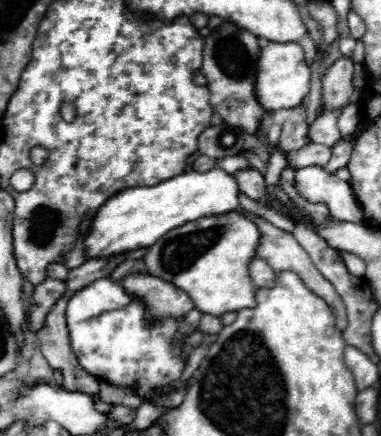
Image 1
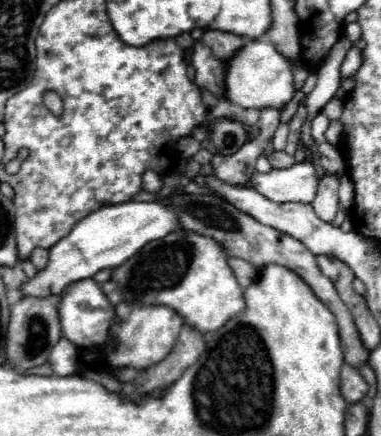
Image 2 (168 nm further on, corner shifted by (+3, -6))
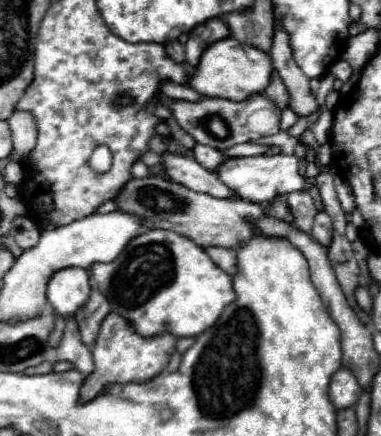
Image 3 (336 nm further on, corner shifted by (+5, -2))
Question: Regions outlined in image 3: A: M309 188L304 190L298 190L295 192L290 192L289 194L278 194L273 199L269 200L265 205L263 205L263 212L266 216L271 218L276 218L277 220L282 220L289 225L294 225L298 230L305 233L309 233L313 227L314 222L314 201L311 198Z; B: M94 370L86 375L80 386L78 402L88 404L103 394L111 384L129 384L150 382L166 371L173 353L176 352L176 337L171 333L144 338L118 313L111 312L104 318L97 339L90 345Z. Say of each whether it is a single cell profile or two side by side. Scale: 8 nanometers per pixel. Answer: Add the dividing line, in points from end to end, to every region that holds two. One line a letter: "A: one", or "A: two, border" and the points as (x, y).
A: two, border (286, 195), (285, 200), (293, 223)
B: one

